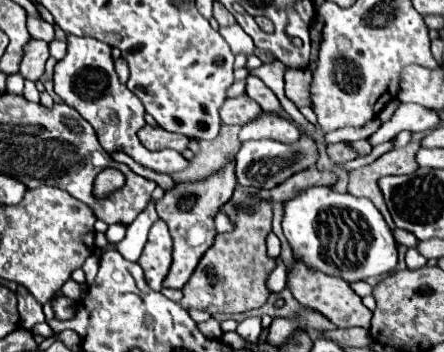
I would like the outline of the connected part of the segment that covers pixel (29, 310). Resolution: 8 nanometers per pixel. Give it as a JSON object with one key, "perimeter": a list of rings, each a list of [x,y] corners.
{"perimeter":[[[19,285],[16,293],[20,325],[22,327],[34,327],[36,324],[46,321],[42,305],[36,301],[25,287]]]}

